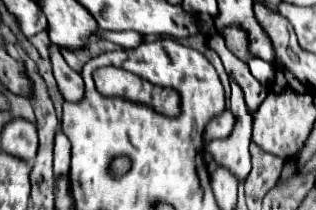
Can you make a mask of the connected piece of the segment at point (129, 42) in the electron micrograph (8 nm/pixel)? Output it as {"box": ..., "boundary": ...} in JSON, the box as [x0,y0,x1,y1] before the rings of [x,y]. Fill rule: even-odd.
{"box":[96,29,142,49],"boundary":[[[100,29],[96,35],[98,35],[100,39],[112,41],[112,43],[124,47],[124,49],[136,47],[136,45],[140,45],[140,41],[142,41],[142,35],[138,35],[138,33],[134,33],[134,31],[110,31],[110,33],[106,33],[104,29]]]}

